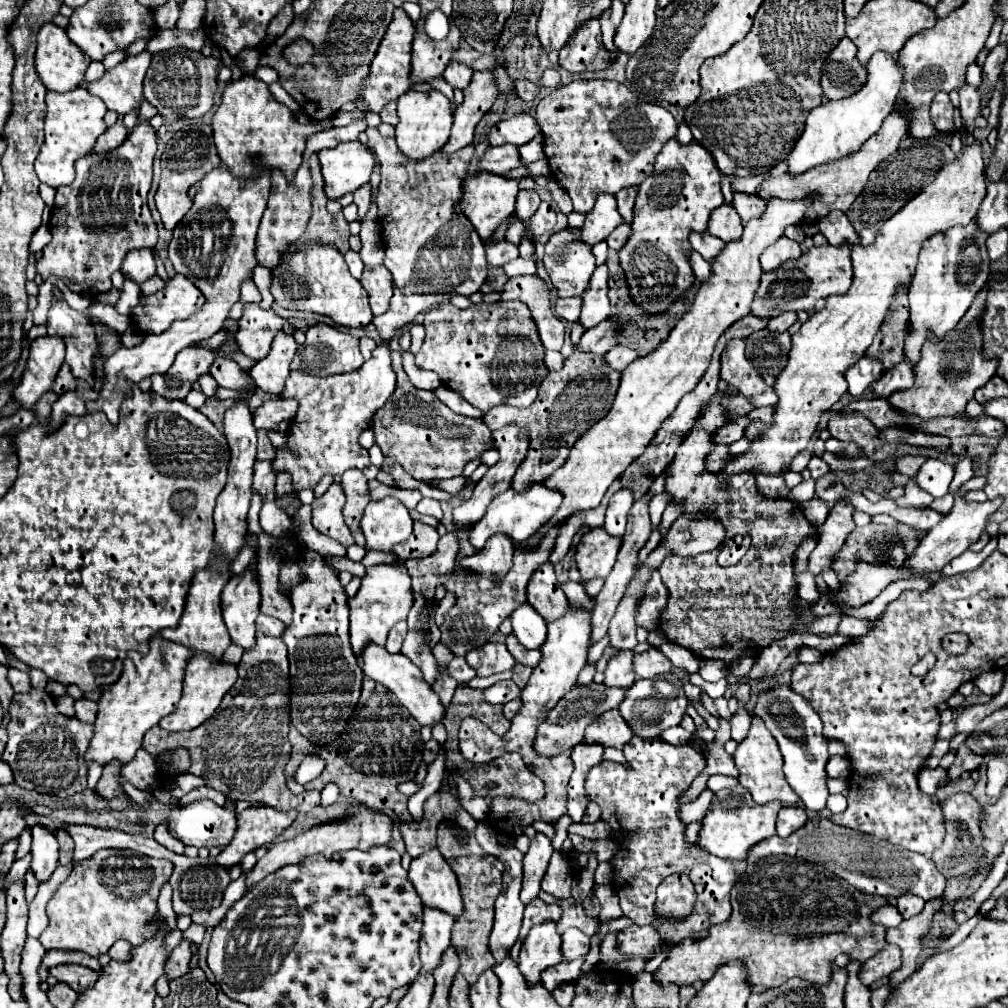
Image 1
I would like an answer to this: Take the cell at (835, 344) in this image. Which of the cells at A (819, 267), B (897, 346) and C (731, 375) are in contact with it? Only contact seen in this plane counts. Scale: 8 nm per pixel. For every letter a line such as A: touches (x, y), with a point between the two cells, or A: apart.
A: touches (852, 276)
B: touches (886, 313)
C: touches (775, 395)

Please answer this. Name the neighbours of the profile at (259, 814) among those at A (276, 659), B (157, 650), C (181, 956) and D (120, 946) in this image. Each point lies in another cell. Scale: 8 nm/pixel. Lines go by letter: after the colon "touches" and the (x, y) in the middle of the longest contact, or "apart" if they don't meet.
A: touches (282, 809)
B: apart
C: apart
D: apart

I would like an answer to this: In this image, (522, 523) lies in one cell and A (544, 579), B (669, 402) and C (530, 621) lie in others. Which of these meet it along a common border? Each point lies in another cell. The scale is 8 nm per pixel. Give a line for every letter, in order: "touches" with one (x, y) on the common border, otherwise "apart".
A: apart
B: touches (560, 503)
C: apart

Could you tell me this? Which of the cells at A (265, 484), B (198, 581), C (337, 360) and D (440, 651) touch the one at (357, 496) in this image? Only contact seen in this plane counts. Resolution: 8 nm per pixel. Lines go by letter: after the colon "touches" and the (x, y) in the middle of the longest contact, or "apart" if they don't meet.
A: apart
B: apart
C: apart
D: apart

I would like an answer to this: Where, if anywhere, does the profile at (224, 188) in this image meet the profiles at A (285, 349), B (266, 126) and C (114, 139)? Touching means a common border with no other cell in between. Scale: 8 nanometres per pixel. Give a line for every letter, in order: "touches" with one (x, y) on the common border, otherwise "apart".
A: apart
B: touches (236, 175)
C: apart

